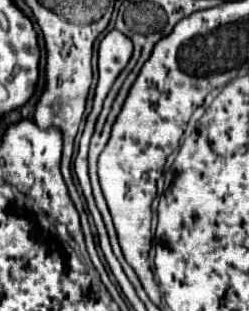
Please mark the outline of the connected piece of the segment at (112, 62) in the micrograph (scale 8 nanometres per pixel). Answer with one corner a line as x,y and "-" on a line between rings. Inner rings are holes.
117,29
109,31
103,41
99,43
99,81
95,87
95,96
93,99
93,109
87,117
87,123
81,135
81,139
85,139
85,143
89,143
93,129
95,129
95,121
101,113
103,102
113,81
117,79
117,75
123,71
123,67
127,65
127,61
131,59
133,53
133,43
129,37
125,37
123,33
119,33

